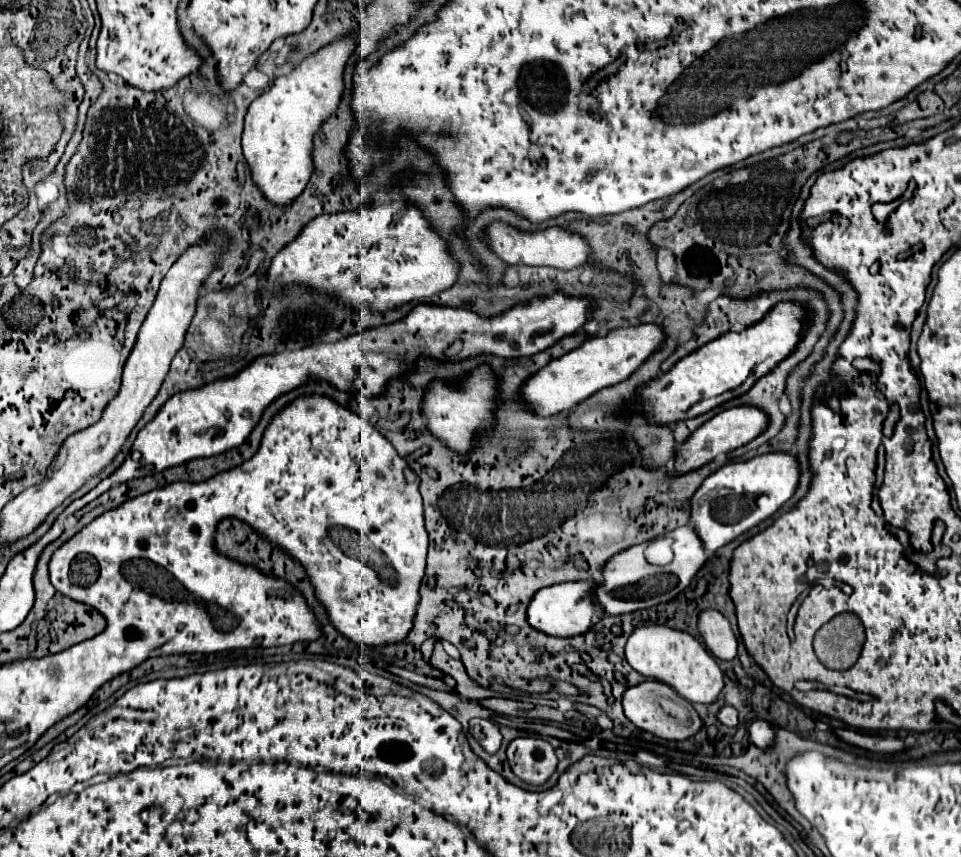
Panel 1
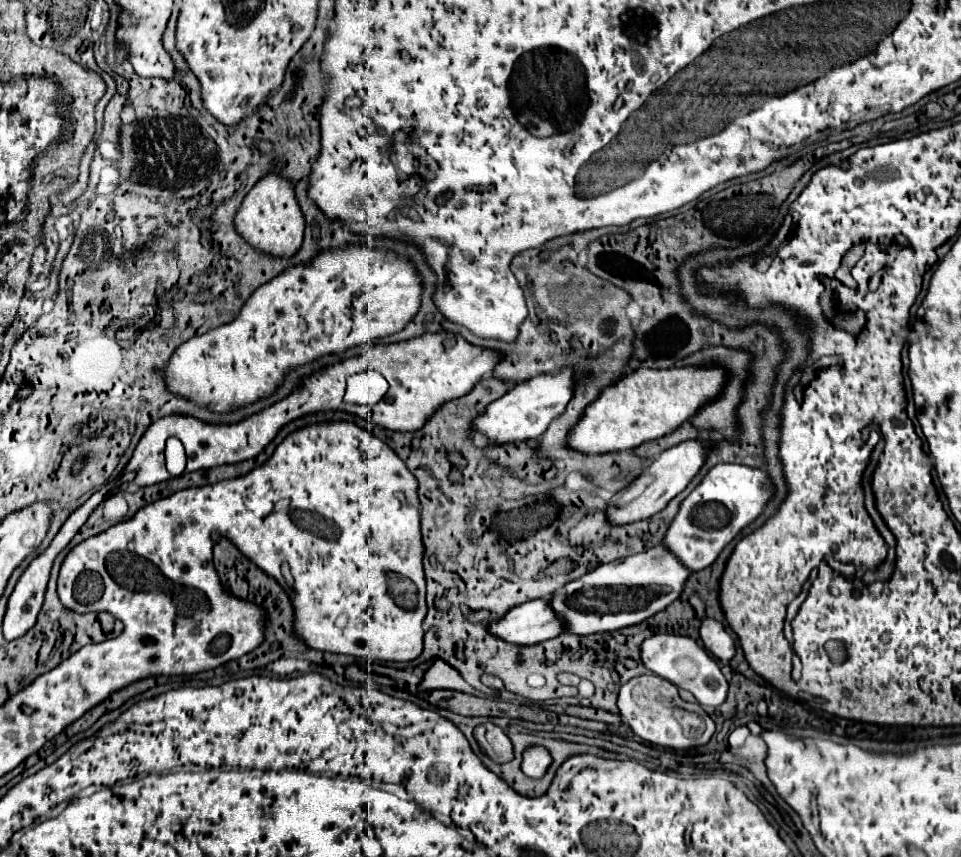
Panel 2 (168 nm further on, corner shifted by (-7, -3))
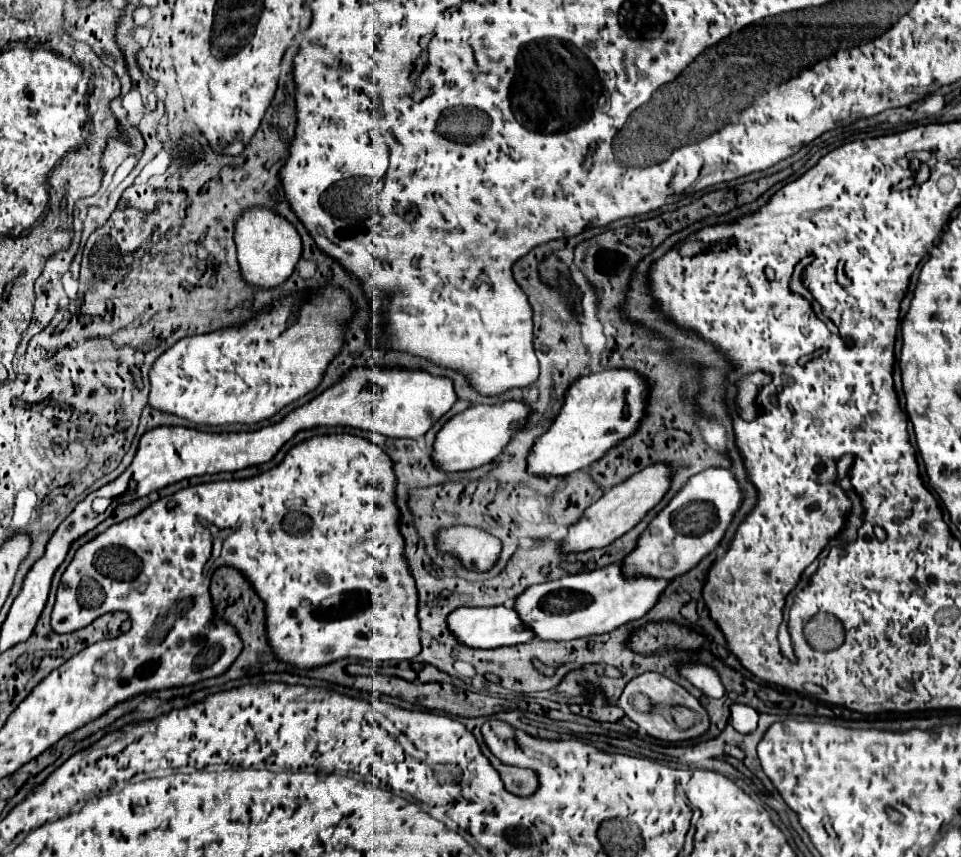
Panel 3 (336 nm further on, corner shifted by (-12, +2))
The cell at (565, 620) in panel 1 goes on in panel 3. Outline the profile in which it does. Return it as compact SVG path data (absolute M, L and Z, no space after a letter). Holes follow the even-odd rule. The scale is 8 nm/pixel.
M500 605L500 607L460 607L448 615L448 631L456 637L460 645L472 647L472 649L496 649L504 645L518 645L532 641L532 631L518 619L516 611L512 607Z

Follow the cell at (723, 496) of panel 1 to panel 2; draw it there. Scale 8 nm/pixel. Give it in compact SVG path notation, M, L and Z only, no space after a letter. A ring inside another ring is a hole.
M717 464L709 470L703 482L681 502L679 514L665 534L665 544L689 570L703 570L717 560L721 550L745 526L759 518L773 494L775 486L767 470L745 464Z

